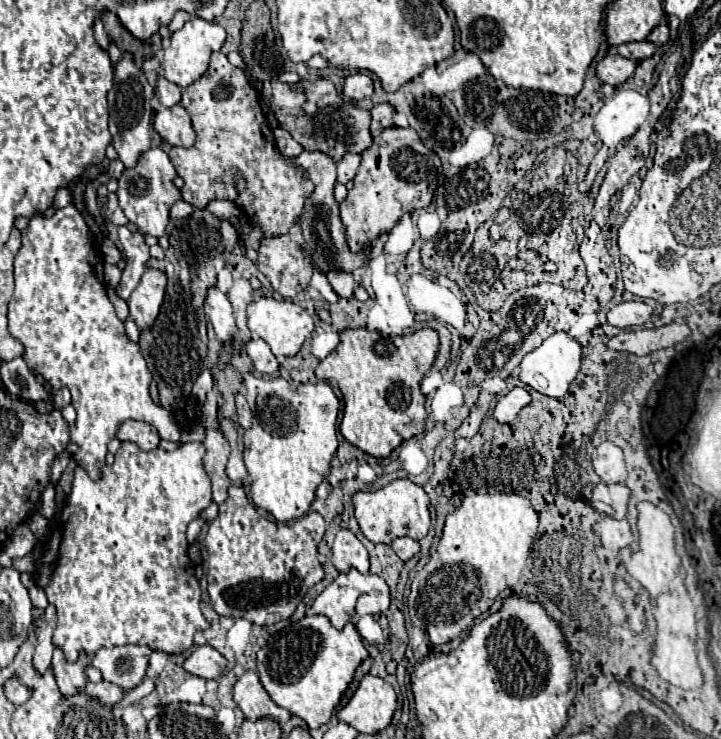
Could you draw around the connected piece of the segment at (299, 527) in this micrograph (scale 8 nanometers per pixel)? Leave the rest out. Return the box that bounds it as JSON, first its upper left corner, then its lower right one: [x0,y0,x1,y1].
[205,485,325,625]

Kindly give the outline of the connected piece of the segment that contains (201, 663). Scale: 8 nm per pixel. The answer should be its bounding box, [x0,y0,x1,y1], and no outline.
[183,645,227,679]

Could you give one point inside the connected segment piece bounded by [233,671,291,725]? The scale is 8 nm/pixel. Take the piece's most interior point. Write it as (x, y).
(248, 693)

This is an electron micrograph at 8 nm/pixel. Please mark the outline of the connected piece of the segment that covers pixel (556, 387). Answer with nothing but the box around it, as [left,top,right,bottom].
[517,331,581,397]

